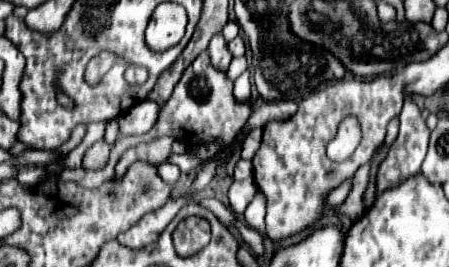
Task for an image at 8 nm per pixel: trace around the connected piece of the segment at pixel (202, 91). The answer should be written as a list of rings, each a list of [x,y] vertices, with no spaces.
[[[199,54],[183,72],[181,80],[177,82],[171,98],[167,100],[167,106],[161,110],[159,120],[155,122],[155,126],[151,128],[151,132],[147,136],[135,136],[135,138],[119,138],[111,150],[109,162],[105,168],[101,170],[83,170],[77,168],[75,170],[75,182],[79,182],[81,188],[99,188],[101,184],[109,182],[113,176],[113,168],[119,162],[121,154],[137,144],[145,144],[151,142],[155,138],[163,138],[163,136],[171,136],[173,140],[185,144],[185,146],[193,146],[193,144],[205,144],[211,138],[223,136],[225,140],[233,140],[233,136],[243,128],[243,124],[247,122],[251,114],[251,106],[247,104],[237,104],[233,98],[233,84],[227,80],[225,72],[217,72],[207,54]]]

